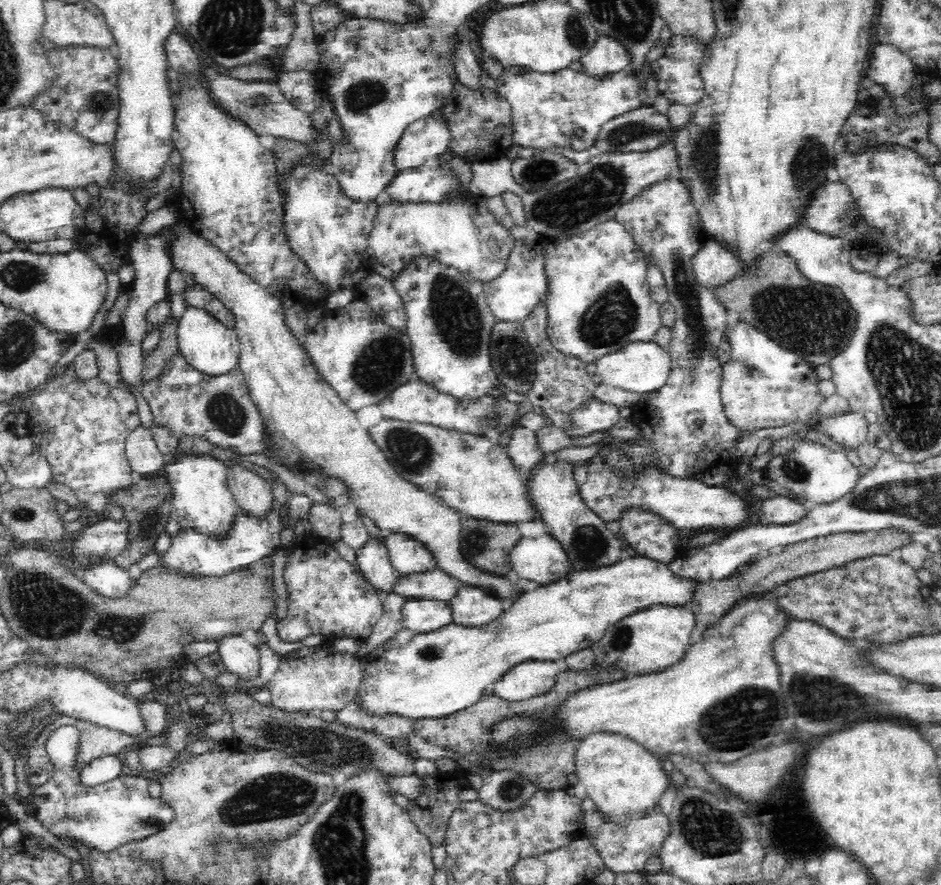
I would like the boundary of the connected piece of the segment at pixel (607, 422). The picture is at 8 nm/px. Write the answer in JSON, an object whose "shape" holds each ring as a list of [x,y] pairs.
{"shape":[[[590,396],[588,400],[582,400],[576,408],[568,412],[568,424],[562,426],[564,434],[570,440],[586,438],[594,432],[609,430],[620,420],[620,407],[612,403],[602,402],[598,398]]]}

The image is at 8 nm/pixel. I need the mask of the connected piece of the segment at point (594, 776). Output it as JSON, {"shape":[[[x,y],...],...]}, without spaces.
{"shape":[[[594,730],[586,732],[579,740],[575,749],[575,773],[587,790],[590,797],[600,809],[606,813],[612,821],[625,820],[628,817],[642,817],[643,813],[654,806],[664,791],[671,785],[670,775],[664,770],[665,758],[650,753],[644,745],[634,741],[630,736],[609,730]]]}

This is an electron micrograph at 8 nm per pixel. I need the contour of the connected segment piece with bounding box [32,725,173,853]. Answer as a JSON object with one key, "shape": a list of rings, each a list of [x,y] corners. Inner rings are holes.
{"shape":[[[66,725],[57,728],[46,744],[47,756],[52,763],[52,774],[46,784],[32,789],[32,816],[36,821],[49,830],[58,840],[70,840],[80,848],[88,848],[90,852],[96,851],[107,853],[153,835],[158,830],[164,829],[173,818],[173,811],[170,805],[162,798],[157,799],[148,793],[148,785],[151,780],[148,776],[121,774],[118,778],[102,784],[84,784],[82,782],[81,770],[84,766],[80,761],[80,731],[73,725]]]}

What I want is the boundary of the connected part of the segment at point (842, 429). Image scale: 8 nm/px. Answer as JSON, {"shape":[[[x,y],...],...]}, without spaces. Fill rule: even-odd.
{"shape":[[[849,409],[846,414],[822,418],[815,429],[835,442],[855,448],[867,438],[868,427],[864,412]]]}

